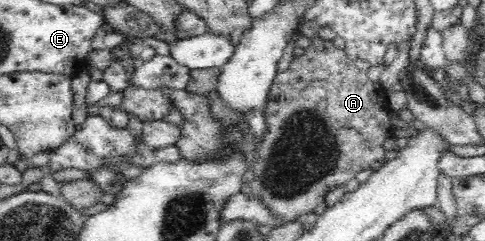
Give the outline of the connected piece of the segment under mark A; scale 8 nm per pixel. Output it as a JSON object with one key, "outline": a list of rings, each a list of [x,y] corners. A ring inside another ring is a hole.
{"outline":[[[302,20],[299,25],[298,33],[310,38],[312,44],[302,56],[292,57],[288,70],[274,77],[263,115],[268,130],[256,144],[256,157],[252,163],[251,194],[259,198],[275,216],[288,221],[313,212],[328,192],[344,187],[360,170],[372,168],[372,162],[384,161],[384,142],[396,138],[394,114],[390,113],[385,91],[368,79],[366,71],[358,70],[355,62],[343,50],[336,49],[332,41],[319,38],[320,29],[314,21]],[[354,150],[358,150],[356,160],[352,158],[356,154]]]}

